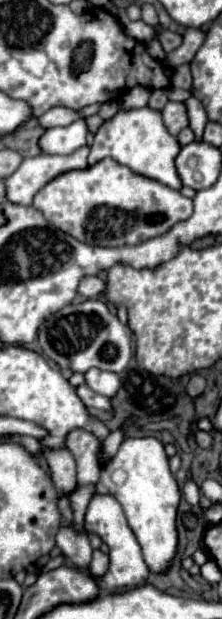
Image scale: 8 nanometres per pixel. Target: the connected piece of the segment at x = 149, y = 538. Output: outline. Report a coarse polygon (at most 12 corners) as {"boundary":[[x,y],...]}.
{"boundary":[[124,439],[96,493],[112,495],[148,569],[178,549],[180,489],[164,445]]}

